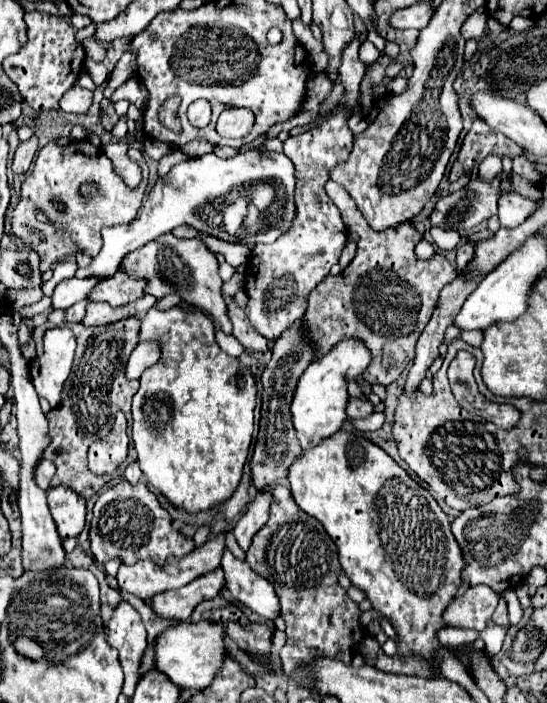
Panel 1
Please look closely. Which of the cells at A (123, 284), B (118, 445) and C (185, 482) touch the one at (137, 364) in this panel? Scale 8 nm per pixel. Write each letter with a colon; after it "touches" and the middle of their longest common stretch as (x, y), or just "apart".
A: apart
B: apart
C: touches (157, 359)

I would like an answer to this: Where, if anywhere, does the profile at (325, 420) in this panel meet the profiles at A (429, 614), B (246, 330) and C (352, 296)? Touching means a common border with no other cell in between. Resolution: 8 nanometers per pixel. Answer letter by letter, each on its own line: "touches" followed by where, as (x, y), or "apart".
A: touches (322, 440)
B: apart
C: touches (354, 339)

